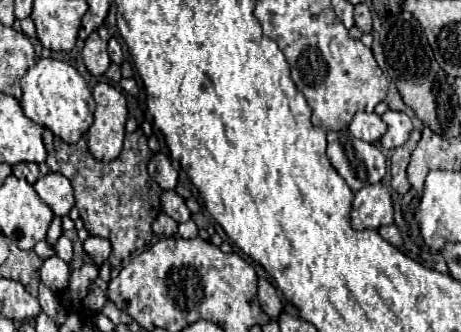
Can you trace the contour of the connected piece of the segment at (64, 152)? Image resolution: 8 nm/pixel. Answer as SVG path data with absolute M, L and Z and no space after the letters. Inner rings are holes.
M141 129L125 135L125 147L115 161L97 161L95 157L91 157L87 139L81 139L75 145L63 143L59 137L51 137L47 141L47 165L51 171L61 173L71 181L75 189L75 207L79 209L85 229L91 235L111 241L111 267L121 267L131 257L131 253L143 249L153 237L151 221L162 211L162 189L147 175L149 159L151 151ZM147 201L153 201L153 205L149 205Z

